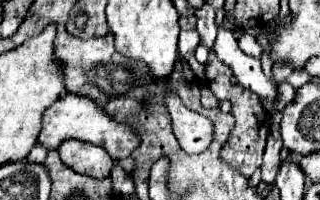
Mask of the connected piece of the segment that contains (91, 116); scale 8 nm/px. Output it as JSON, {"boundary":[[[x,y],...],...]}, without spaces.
{"boundary":[[[65,94],[55,104],[51,104],[51,108],[47,108],[43,112],[43,128],[37,136],[37,142],[43,144],[47,150],[57,150],[65,138],[67,140],[75,138],[75,140],[91,142],[95,146],[105,148],[113,160],[127,158],[139,146],[139,138],[135,136],[135,132],[127,124],[121,126],[119,122],[115,122],[113,118],[107,118],[107,116],[109,114],[105,114],[89,98],[83,98],[77,94]]]}

